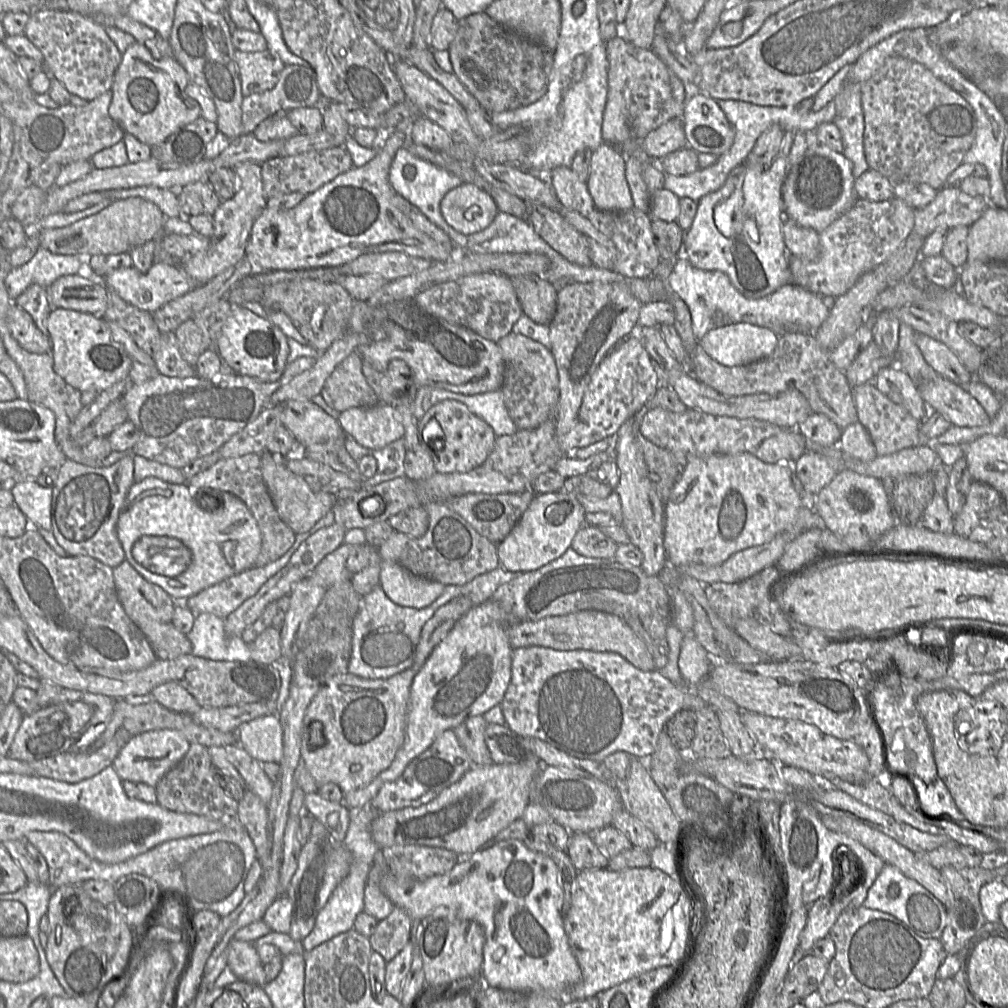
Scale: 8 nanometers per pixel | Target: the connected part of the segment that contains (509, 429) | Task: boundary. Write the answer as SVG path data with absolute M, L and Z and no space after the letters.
M501 389L476 395L452 393L456 401L465 404L473 414L484 420L496 437L512 435L518 430L508 413Z

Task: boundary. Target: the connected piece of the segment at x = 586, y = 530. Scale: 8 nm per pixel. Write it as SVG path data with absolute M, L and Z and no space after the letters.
M592 525L582 526L570 545L570 548L582 556L602 559L613 559L617 547L618 544Z

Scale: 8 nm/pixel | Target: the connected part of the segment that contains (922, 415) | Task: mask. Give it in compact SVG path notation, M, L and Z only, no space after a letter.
M893 366L881 368L874 376L874 384L880 392L904 407L916 420L922 423L926 419L926 404L906 372Z

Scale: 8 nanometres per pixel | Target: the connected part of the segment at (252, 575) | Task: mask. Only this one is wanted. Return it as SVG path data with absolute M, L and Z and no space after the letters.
M329 511L319 519L309 531L296 534L295 542L292 547L278 559L263 566L254 567L239 574L235 574L188 598L187 607L196 614L194 625L186 634L192 644L191 655L214 661L251 660L249 644L244 642L240 637L229 636L225 629L224 619L236 610L244 601L254 596L269 578L281 570L305 539L317 530L330 526L333 522L333 512Z

